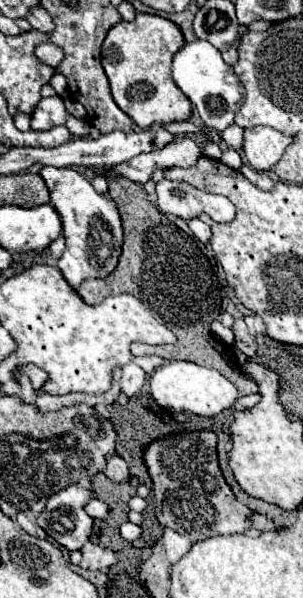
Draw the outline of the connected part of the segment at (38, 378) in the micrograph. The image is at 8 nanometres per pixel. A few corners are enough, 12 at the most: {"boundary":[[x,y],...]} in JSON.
{"boundary":[[36,365],[22,367],[18,373],[26,373],[40,391],[46,383],[46,371]]}

